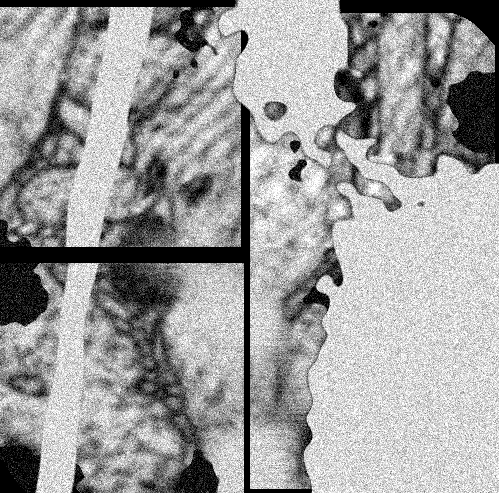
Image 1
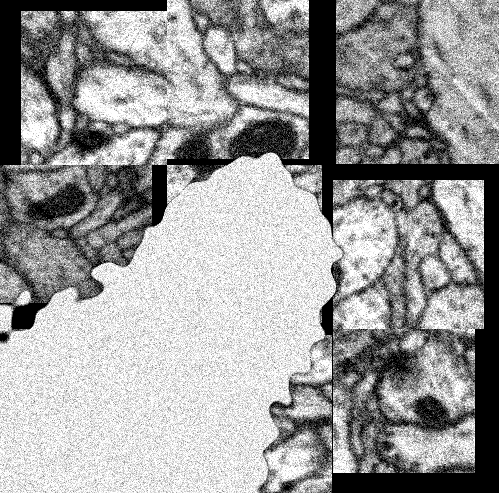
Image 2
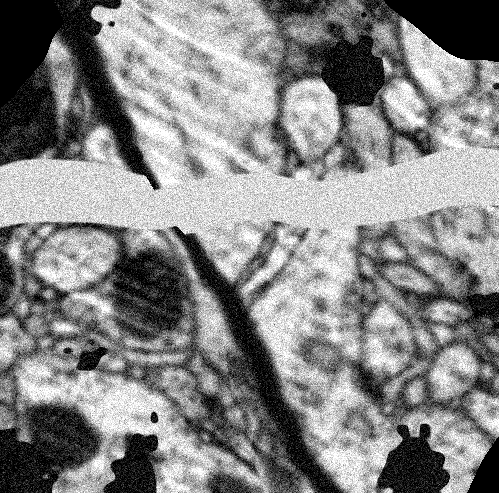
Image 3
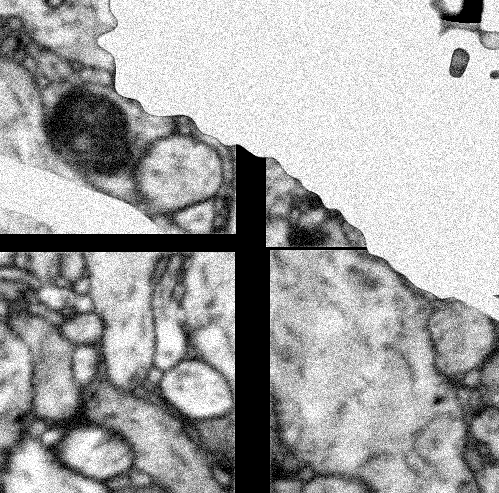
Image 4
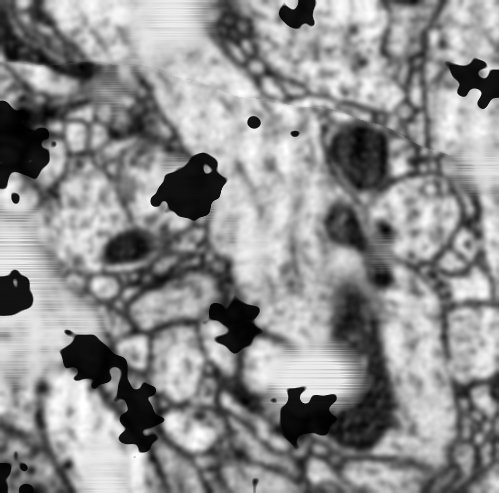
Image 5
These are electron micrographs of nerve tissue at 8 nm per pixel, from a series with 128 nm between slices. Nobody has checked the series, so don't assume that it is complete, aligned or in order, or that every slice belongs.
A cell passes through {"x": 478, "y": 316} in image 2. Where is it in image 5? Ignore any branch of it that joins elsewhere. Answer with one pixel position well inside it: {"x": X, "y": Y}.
{"x": 477, "y": 335}

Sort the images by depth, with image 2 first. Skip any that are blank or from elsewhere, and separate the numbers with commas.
2, 5, 1, 4, 3

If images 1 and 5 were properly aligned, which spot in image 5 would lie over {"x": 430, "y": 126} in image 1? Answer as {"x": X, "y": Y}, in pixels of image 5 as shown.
{"x": 208, "y": 485}

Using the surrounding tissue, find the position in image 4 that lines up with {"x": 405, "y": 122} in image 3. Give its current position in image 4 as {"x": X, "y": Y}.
{"x": 72, "y": 440}

